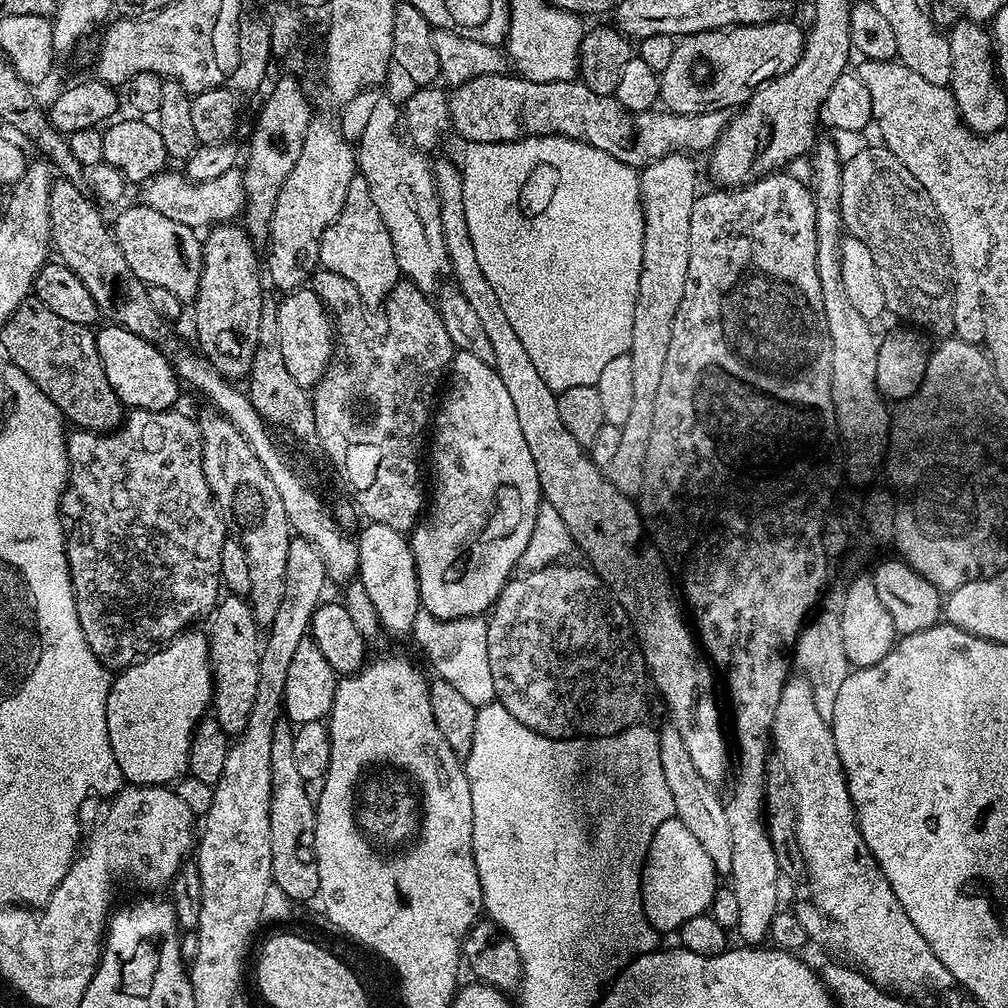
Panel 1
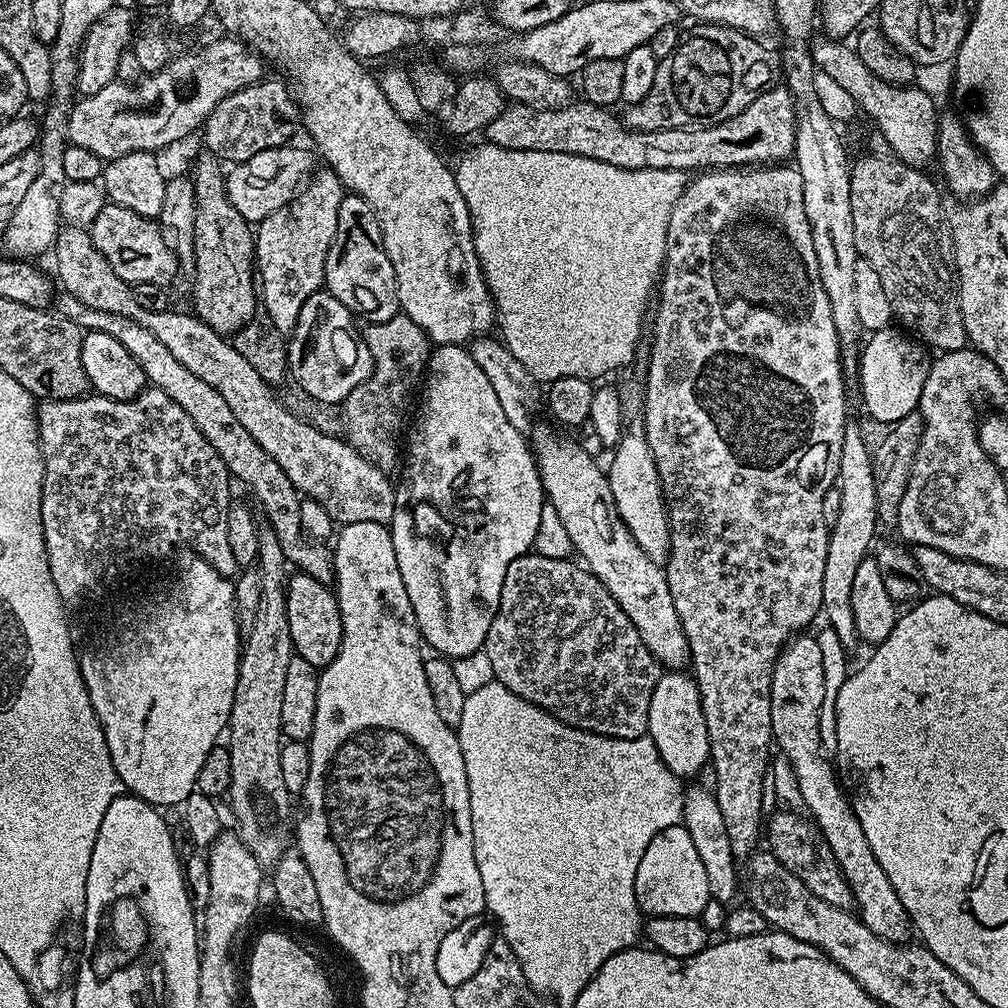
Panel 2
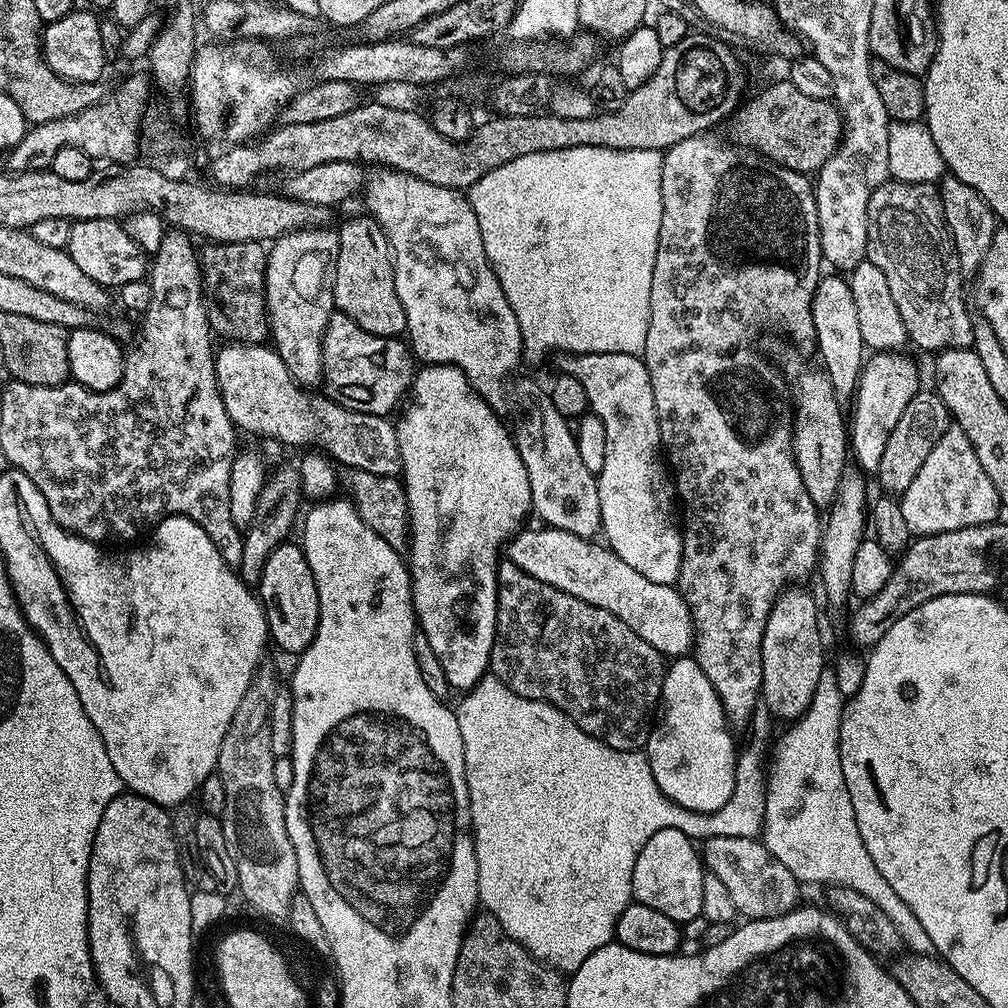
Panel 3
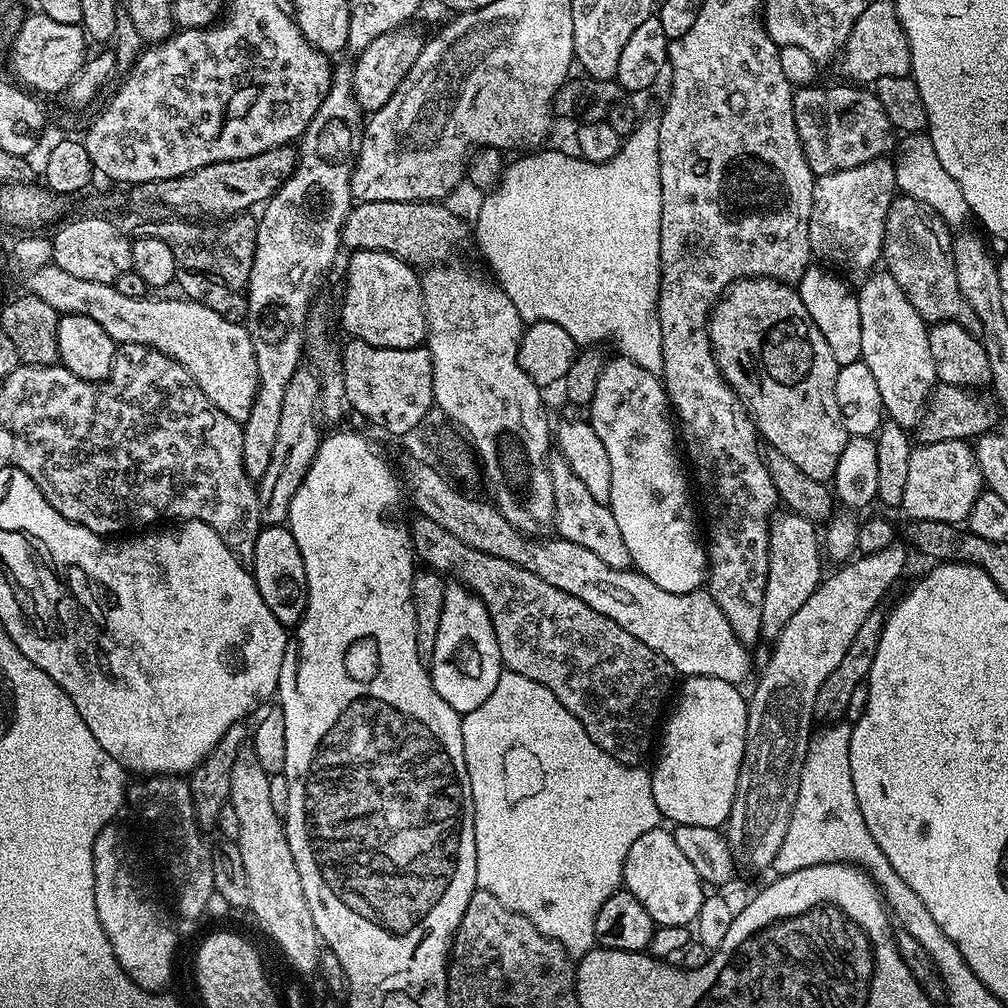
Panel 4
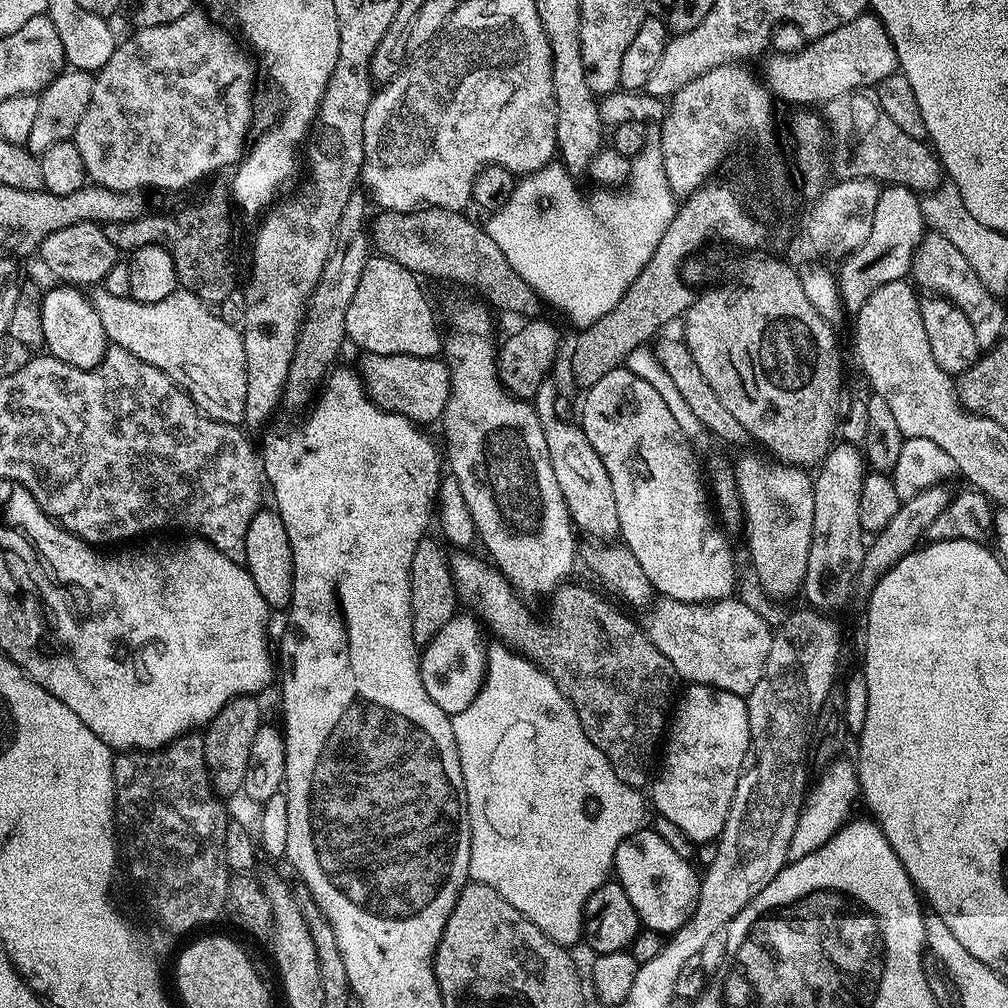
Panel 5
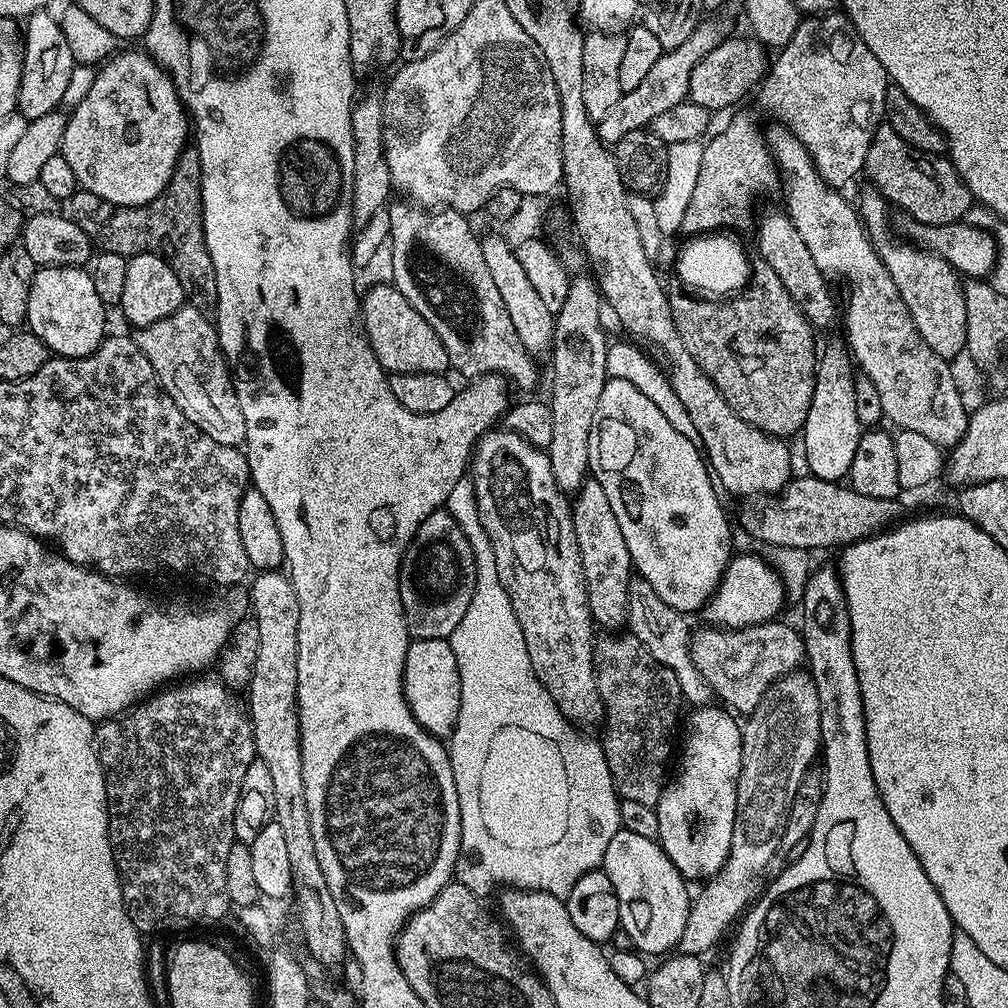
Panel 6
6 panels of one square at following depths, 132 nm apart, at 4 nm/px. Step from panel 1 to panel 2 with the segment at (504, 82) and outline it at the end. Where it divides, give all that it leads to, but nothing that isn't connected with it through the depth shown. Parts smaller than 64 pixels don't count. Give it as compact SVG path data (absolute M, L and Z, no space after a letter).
M773 86L768 91L763 92L758 98L754 98L754 102L750 102L750 106L746 106L742 112L734 112L730 118L726 118L717 124L711 124L709 128L671 128L670 130L654 130L653 132L639 132L625 125L623 119L619 115L615 116L615 111L609 110L607 107L590 104L587 102L569 102L560 108L532 108L530 105L509 103L502 110L502 114L498 114L498 118L494 118L494 122L490 122L486 129L487 143L497 144L499 148L509 148L510 150L542 150L543 152L557 152L558 154L574 154L582 158L594 158L598 162L606 162L610 166L618 166L626 170L642 170L643 168L653 168L654 170L678 170L685 174L695 173L697 170L732 170L737 166L764 166L769 162L784 162L784 160L793 155L796 151L796 102L792 99L792 93L784 86Z

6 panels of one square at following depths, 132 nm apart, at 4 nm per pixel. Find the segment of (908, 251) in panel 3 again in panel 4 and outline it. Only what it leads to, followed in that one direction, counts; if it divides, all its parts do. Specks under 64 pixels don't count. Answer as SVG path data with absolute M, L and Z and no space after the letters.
M897 195L892 201L884 227L882 264L894 282L902 286L906 298L910 298L910 306L918 310L924 321L940 324L949 320L970 330L970 334L980 336L982 322L970 308L970 302L962 298L962 290L958 290L958 274L954 270L952 253L953 239L953 233L937 212L914 198Z

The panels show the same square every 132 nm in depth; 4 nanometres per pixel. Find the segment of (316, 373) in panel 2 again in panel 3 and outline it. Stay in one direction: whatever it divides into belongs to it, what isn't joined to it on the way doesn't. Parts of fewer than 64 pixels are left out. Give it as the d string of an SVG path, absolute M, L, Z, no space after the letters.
M333 311L322 346L322 388L329 400L350 410L388 416L399 406L400 399L402 404L409 395L414 375L412 364L411 347L403 339L370 334L346 313Z

